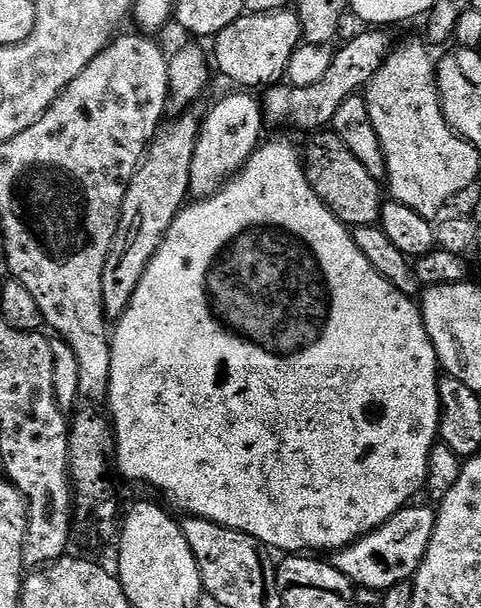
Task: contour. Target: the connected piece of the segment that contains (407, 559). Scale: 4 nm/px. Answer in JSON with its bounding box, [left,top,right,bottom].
[333,503,436,591]

